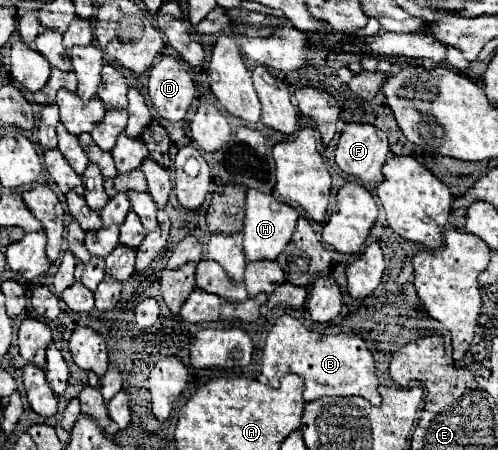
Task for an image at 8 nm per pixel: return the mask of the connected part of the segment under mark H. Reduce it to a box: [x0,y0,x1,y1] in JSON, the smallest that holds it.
[243,189,299,263]

